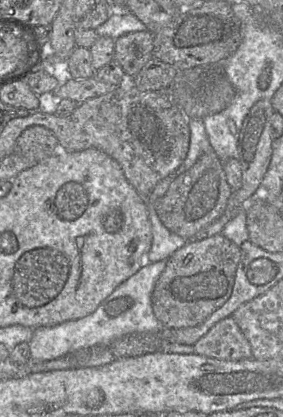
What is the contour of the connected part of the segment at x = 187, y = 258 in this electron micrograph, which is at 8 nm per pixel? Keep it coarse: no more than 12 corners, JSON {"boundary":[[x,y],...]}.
{"boundary":[[222,234],[166,260],[163,328],[197,326],[231,296],[240,247]]}

